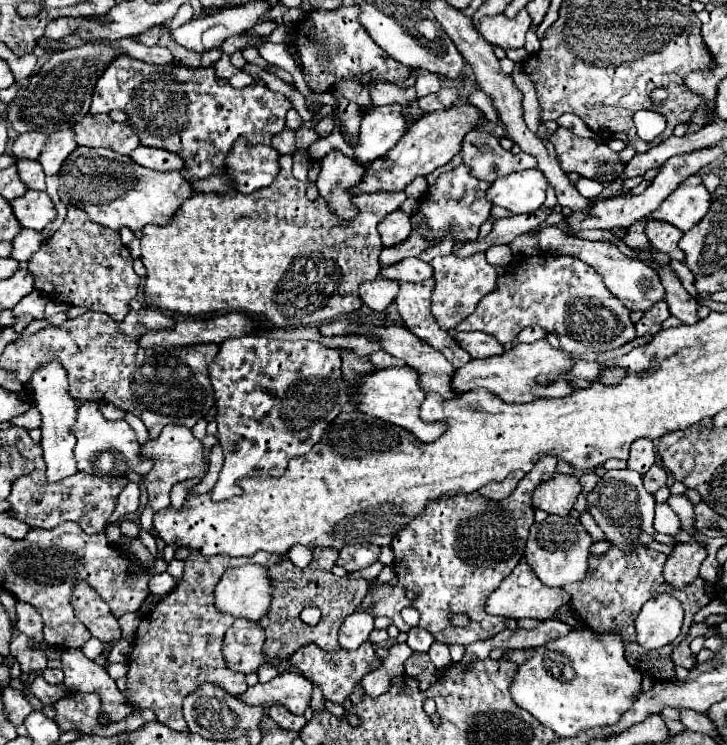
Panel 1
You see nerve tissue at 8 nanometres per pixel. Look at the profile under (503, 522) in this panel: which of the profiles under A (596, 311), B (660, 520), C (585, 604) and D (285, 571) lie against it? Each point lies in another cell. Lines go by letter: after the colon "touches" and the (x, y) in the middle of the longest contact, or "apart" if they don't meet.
A: apart
B: apart
C: apart
D: touches (363, 597)

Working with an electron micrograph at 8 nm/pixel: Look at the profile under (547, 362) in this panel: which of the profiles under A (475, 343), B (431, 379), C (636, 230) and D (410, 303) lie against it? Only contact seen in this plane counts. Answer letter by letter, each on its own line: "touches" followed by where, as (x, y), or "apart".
A: touches (488, 356)
B: touches (453, 386)
C: apart
D: touches (464, 364)

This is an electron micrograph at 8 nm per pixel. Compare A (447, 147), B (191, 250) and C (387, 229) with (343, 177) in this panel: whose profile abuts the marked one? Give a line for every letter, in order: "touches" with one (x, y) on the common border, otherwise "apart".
A: touches (357, 183)
B: touches (336, 212)
C: apart

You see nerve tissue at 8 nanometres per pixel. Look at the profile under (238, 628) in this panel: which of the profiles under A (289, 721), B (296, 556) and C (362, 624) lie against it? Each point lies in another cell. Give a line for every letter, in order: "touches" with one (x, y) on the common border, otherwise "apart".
A: apart
B: apart
C: apart

